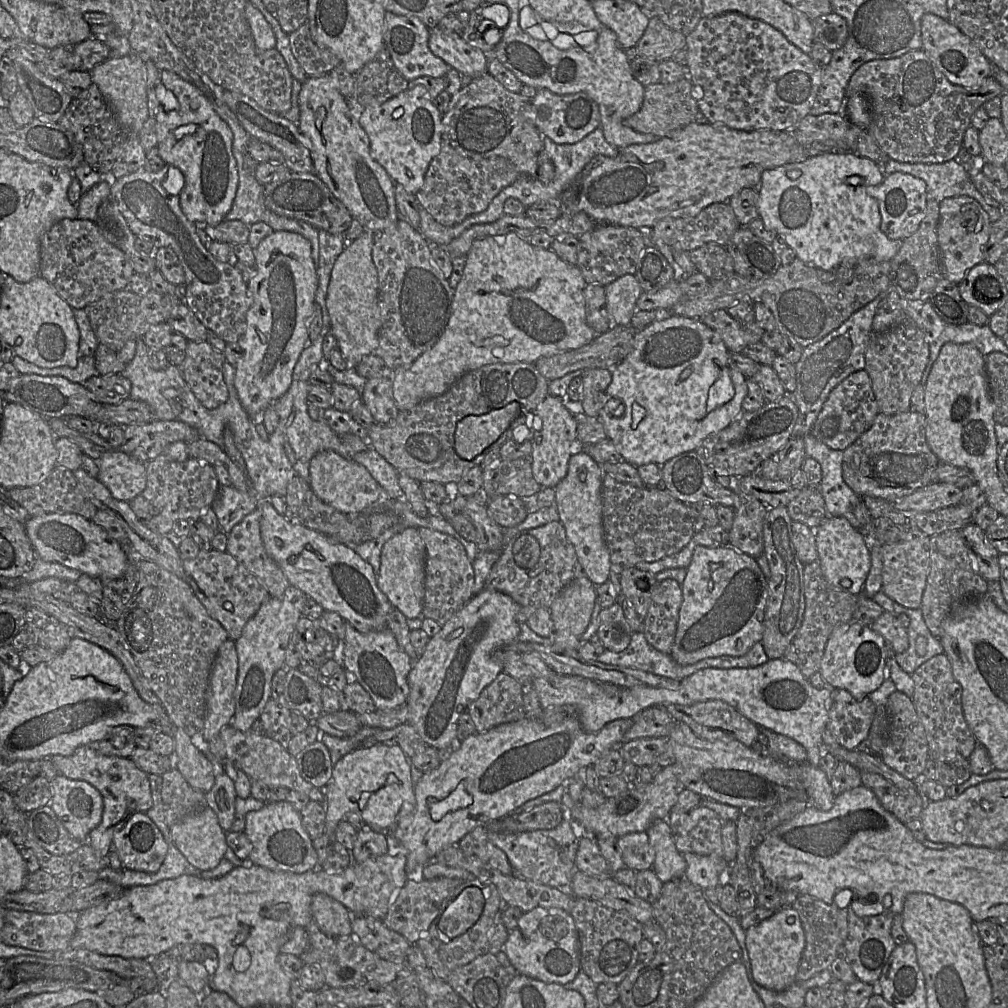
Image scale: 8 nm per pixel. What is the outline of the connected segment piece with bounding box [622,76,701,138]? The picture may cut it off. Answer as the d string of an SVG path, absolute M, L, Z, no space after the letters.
M688 76L674 83L658 82L646 86L641 108L635 114L623 119L623 125L637 132L653 134L660 138L700 120L701 113L696 99L692 96L692 87L693 84Z

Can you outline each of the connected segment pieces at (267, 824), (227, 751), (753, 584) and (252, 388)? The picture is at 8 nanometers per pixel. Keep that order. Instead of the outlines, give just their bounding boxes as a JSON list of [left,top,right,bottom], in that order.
[[244,801,320,874],[207,724,325,804],[670,546,767,665],[235,231,318,420]]

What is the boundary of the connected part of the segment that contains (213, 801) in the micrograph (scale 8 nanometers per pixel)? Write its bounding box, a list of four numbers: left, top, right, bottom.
[205,773,236,832]

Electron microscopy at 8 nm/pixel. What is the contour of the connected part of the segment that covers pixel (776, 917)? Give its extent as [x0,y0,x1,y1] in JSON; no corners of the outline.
[746,907,806,991]

